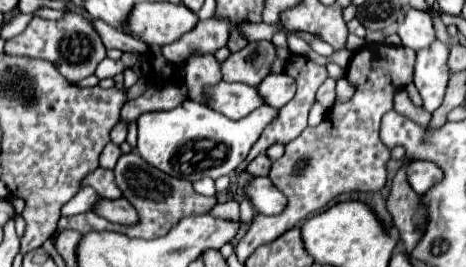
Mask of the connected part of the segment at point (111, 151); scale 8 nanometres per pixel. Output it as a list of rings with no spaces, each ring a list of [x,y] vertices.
[[[108,143],[108,145],[104,147],[102,155],[100,155],[100,165],[106,167],[106,169],[114,169],[114,163],[118,161],[118,155],[122,155],[120,149],[118,149],[118,145]]]

